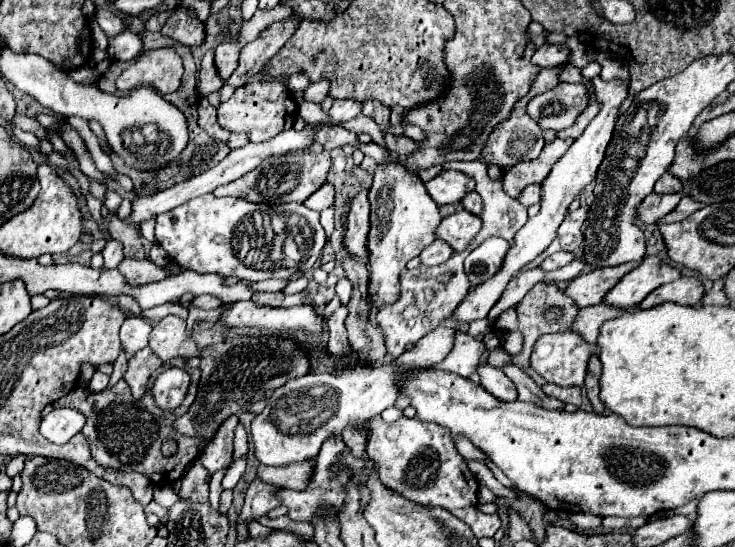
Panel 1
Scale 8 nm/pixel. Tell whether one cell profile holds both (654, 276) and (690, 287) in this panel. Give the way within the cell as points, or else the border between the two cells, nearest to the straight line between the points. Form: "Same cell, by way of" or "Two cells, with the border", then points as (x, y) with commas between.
Two cells, with the border (640, 305), (640, 302), (652, 290), (664, 284), (675, 282), (682, 276)

